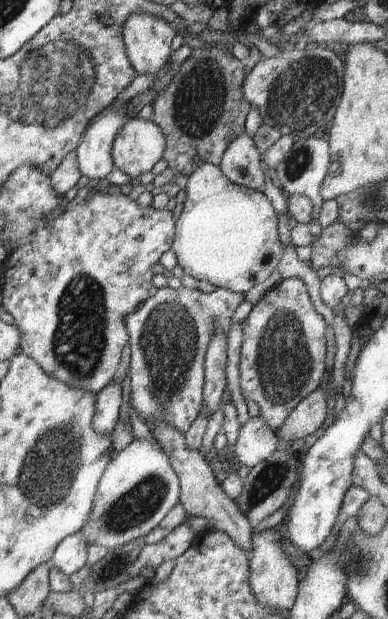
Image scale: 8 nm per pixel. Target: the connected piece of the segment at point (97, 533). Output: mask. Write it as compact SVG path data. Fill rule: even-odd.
M137 439L120 453L111 455L112 459L98 484L96 495L88 514L87 522L80 530L80 535L88 546L105 547L108 551L128 542L146 537L159 526L169 511L180 502L180 484L177 475L169 464L168 456L155 439Z

